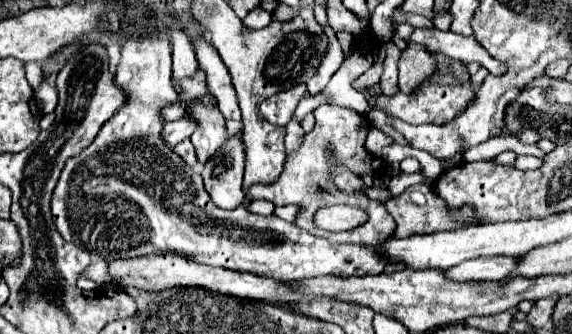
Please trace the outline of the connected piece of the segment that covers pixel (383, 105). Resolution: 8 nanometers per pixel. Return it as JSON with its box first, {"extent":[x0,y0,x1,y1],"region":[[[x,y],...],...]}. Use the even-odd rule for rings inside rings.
{"extent":[370,83,474,125],"region":[[[422,83],[412,95],[404,95],[404,93],[396,93],[396,95],[384,95],[382,91],[378,93],[378,89],[370,91],[376,97],[376,107],[382,109],[384,113],[398,117],[406,123],[412,125],[424,125],[424,123],[434,123],[434,125],[442,125],[452,121],[458,113],[462,113],[462,109],[466,109],[466,105],[474,99],[474,93],[466,87],[460,85],[438,85],[438,83]]]}

